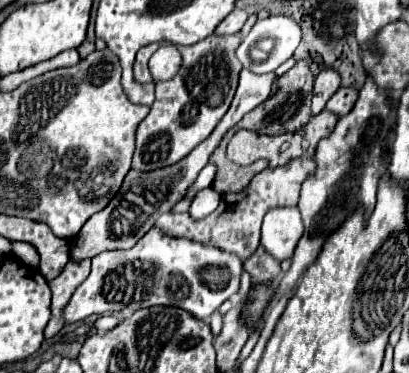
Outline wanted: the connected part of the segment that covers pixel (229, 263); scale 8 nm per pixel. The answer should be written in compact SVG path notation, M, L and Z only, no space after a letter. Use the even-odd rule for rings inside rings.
M155 226L131 250L103 252L93 260L91 274L75 290L65 308L65 322L77 322L91 314L121 312L131 304L133 310L175 306L203 320L239 292L241 272L243 262L237 254L189 238L171 236Z

